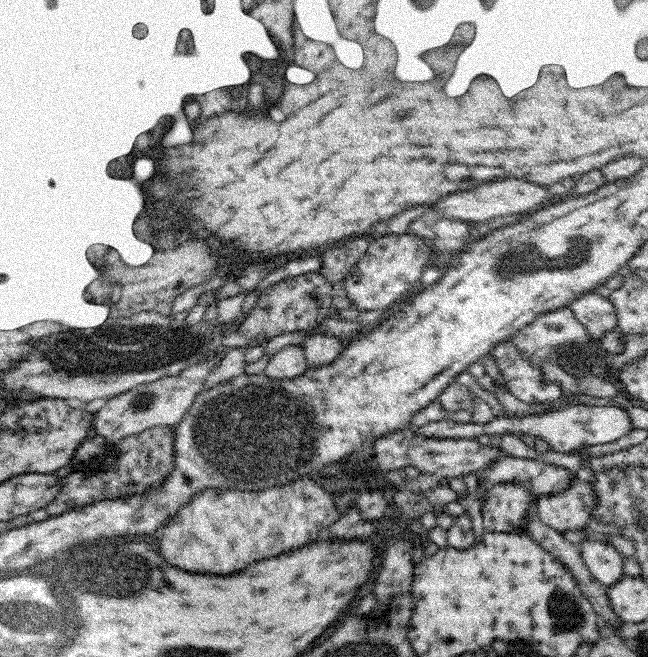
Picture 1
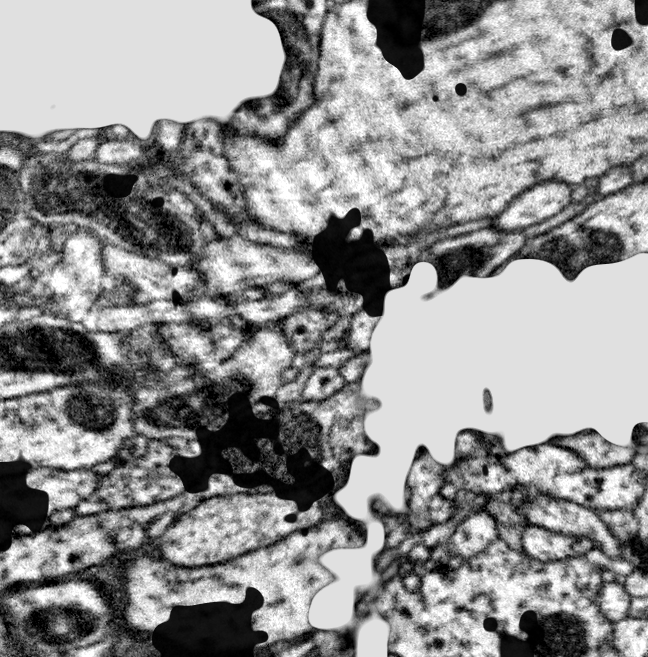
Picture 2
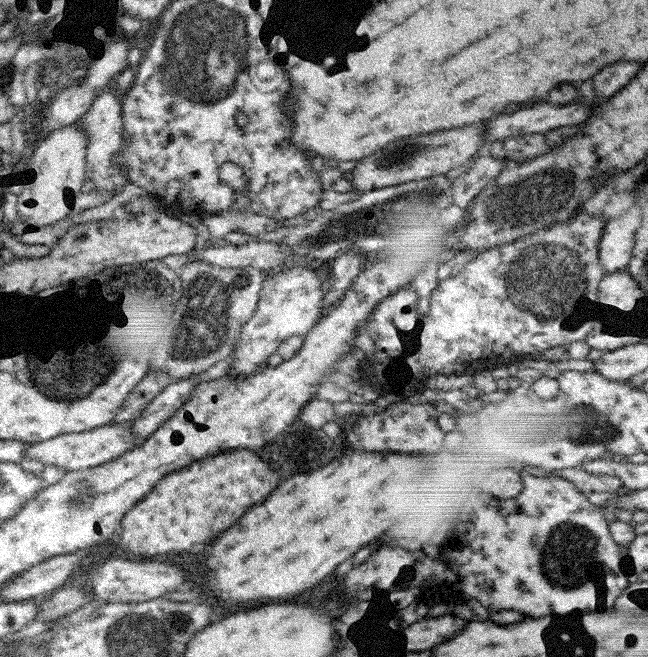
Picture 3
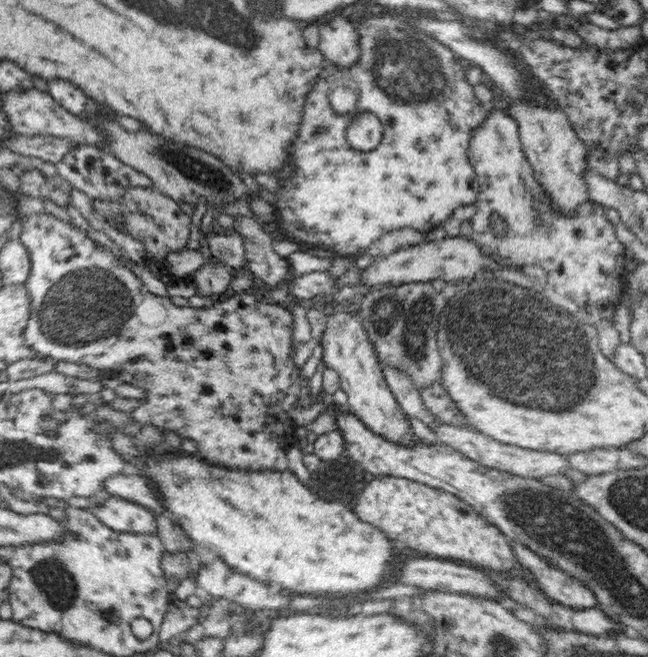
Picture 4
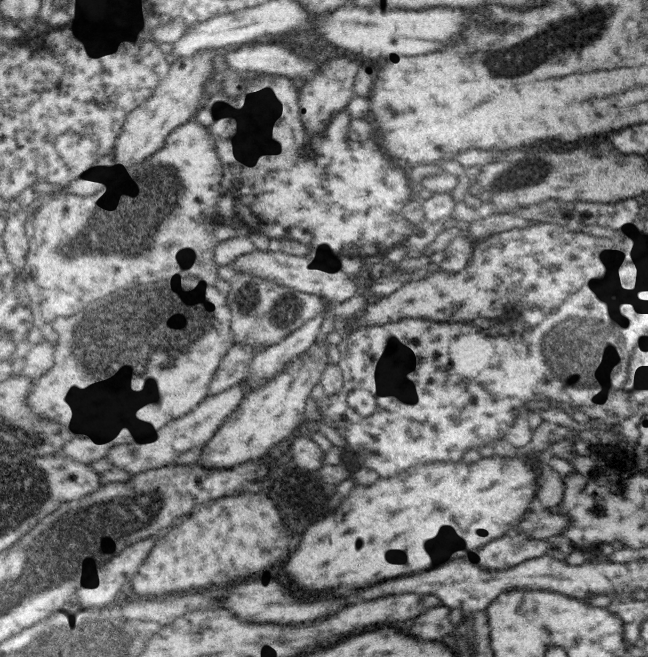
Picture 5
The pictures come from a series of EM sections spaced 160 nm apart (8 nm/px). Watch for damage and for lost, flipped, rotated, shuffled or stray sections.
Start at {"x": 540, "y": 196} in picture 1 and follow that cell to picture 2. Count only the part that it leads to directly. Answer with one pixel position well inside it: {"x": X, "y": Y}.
{"x": 544, "y": 201}

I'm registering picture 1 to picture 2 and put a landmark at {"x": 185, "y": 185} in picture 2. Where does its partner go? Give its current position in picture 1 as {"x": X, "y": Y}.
{"x": 176, "y": 191}

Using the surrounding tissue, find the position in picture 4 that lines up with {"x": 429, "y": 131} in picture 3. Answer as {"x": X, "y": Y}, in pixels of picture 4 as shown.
{"x": 192, "y": 161}

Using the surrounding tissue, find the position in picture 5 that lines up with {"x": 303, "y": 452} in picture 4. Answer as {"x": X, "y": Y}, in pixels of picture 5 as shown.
{"x": 359, "y": 463}

